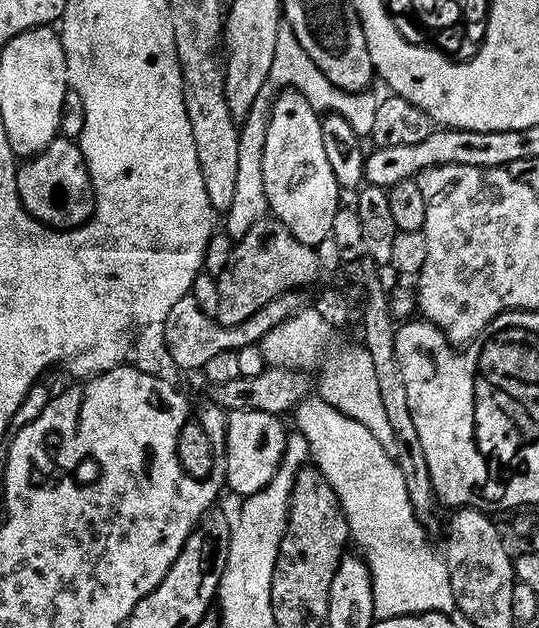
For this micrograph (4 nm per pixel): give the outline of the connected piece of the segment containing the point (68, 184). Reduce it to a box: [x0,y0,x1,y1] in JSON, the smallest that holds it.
[16,136,96,230]

